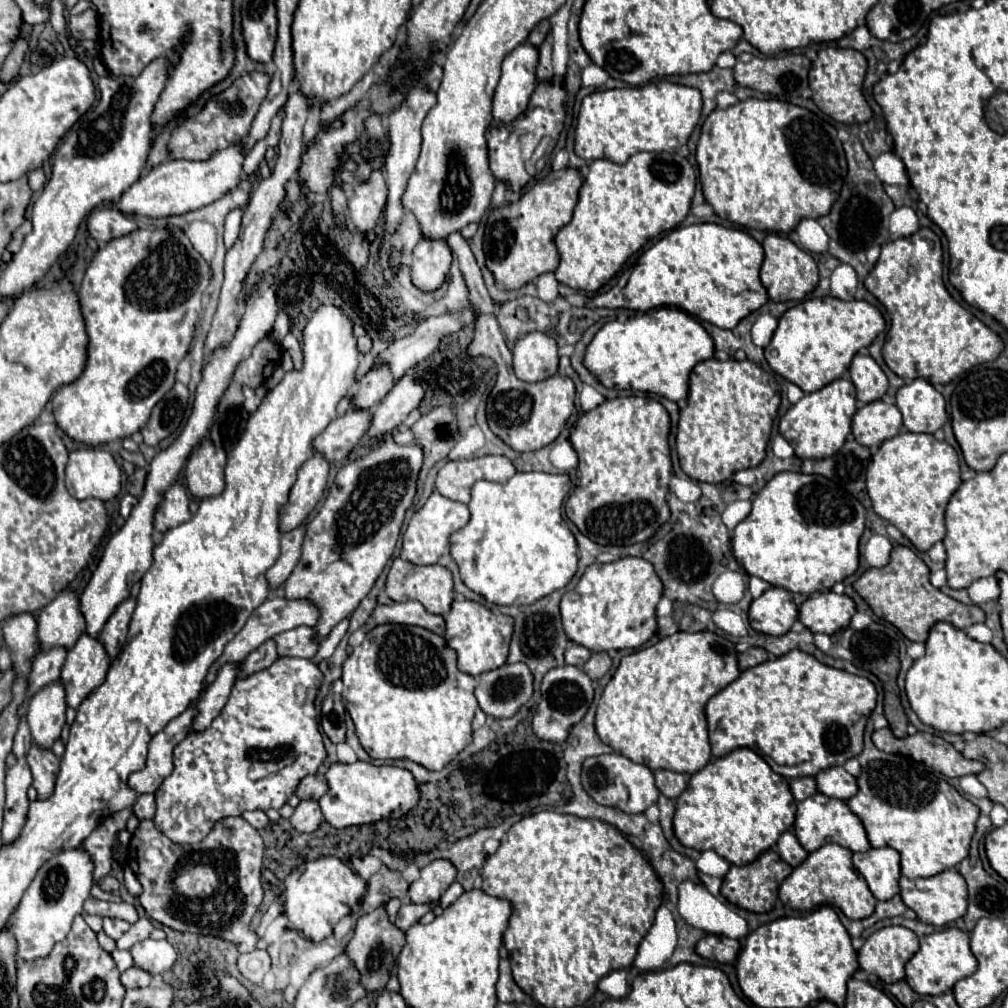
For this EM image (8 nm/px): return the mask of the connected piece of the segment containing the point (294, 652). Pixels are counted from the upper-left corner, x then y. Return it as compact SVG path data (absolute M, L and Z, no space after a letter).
M298 626L294 630L276 634L274 642L278 648L278 656L290 656L290 658L312 658L318 650L318 644L312 642L312 628L310 626Z

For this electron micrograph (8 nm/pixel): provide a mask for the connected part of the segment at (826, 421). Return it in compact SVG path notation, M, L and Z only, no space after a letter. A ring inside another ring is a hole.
M838 378L816 392L804 394L804 398L800 398L794 406L790 406L788 412L780 418L780 434L790 442L798 458L802 460L828 458L844 444L850 432L850 422L854 412L856 412L854 384L850 380Z

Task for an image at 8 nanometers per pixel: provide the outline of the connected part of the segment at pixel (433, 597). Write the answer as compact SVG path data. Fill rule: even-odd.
M394 558L388 578L386 578L386 594L394 600L394 602L406 602L406 600L418 600L430 614L440 614L444 616L450 610L452 604L452 574L440 566L440 564L432 564L432 566L416 566L412 562L406 562L402 558Z

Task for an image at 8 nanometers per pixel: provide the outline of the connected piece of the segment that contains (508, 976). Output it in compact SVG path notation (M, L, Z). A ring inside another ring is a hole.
M506 958L500 960L500 978L496 982L496 992L500 1002L522 1002L526 994L516 986L510 970L510 962Z

